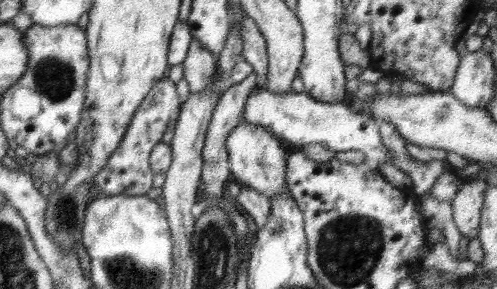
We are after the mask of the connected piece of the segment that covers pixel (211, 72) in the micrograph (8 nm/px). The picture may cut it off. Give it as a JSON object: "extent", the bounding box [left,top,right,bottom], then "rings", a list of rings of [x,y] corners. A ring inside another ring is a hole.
{"extent":[182,38,217,92],"rings":[[[195,38],[182,63],[183,77],[188,82],[190,92],[203,92],[217,76],[217,55],[209,49],[205,50]]]}

